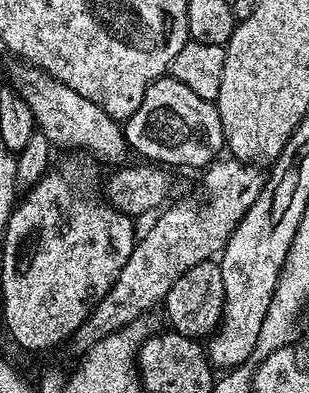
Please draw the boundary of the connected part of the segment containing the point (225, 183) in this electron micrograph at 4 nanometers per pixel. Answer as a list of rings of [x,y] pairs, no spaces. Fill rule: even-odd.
[[[221,156],[212,162],[203,171],[204,179],[200,186],[204,189],[204,198],[208,202],[176,202],[169,210],[161,209],[156,214],[156,222],[150,229],[143,231],[139,235],[136,247],[130,252],[130,260],[126,260],[126,268],[118,272],[118,280],[102,296],[102,300],[90,312],[90,316],[81,326],[76,329],[74,343],[80,349],[80,352],[86,352],[98,340],[110,336],[114,332],[121,330],[124,326],[130,326],[137,321],[146,310],[157,306],[164,301],[171,285],[184,272],[194,268],[196,264],[208,259],[215,259],[223,251],[224,245],[228,242],[228,237],[232,235],[233,230],[246,216],[250,204],[258,200],[258,192],[264,187],[265,171],[259,165],[251,162],[239,162],[238,159],[231,156]]]

